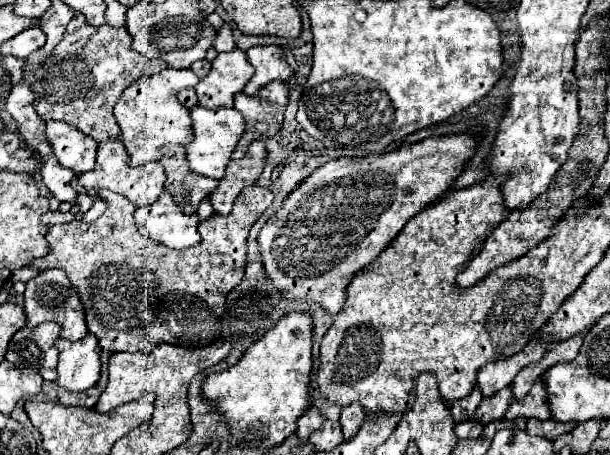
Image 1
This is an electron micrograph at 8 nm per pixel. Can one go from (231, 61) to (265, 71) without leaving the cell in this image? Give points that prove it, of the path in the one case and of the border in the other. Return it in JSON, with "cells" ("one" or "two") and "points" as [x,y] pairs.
{"cells":"two","points":[[243,93],[246,84],[248,84],[248,82],[251,80],[251,77],[255,74],[255,68],[248,62],[245,52]]}

